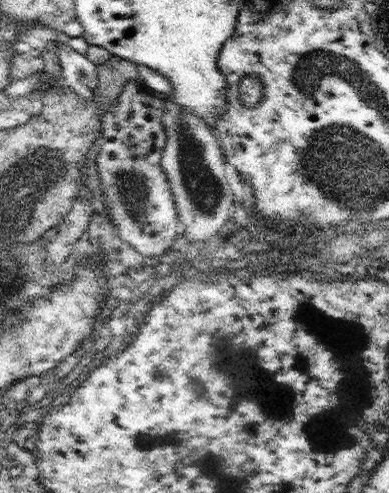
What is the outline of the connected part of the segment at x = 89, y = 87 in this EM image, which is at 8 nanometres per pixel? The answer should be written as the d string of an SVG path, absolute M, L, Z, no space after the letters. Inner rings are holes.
M57 41L54 51L60 64L57 76L84 103L92 101L98 83L96 65L85 55L73 51L67 42Z

